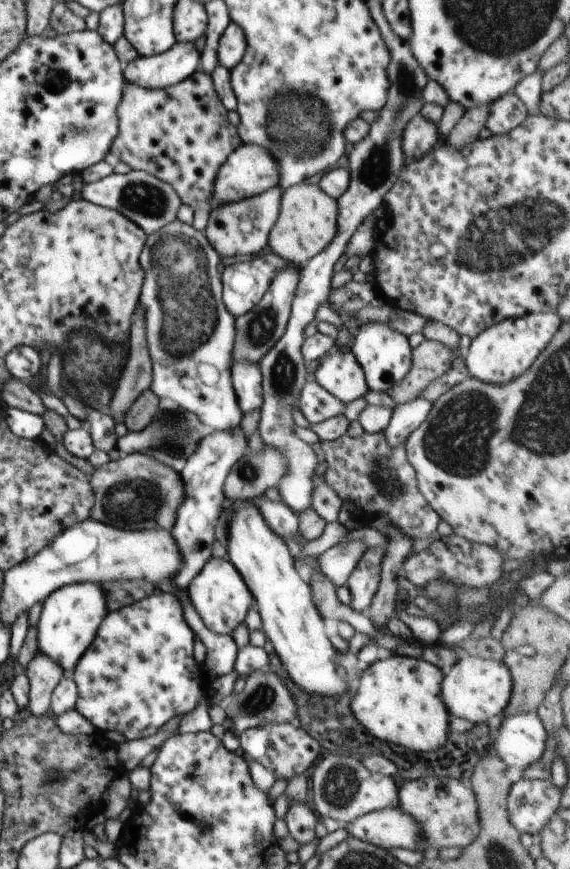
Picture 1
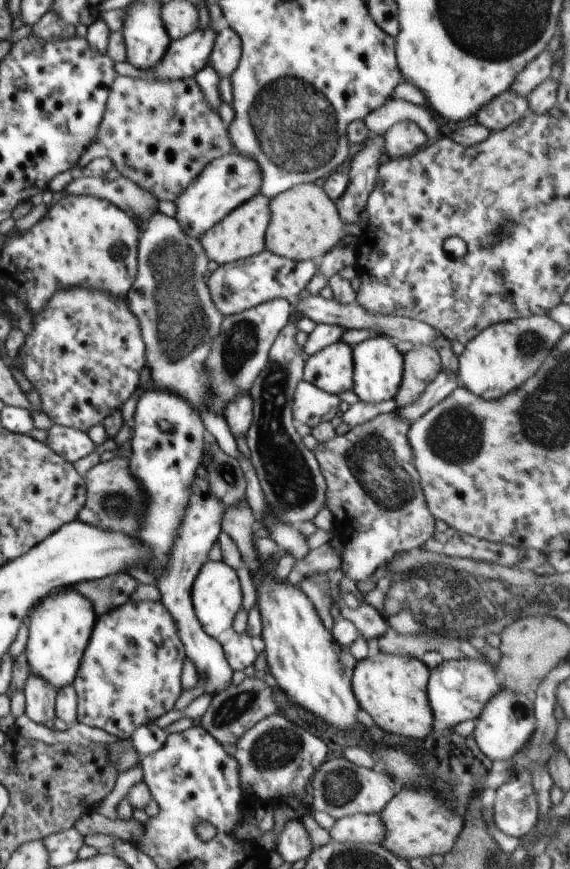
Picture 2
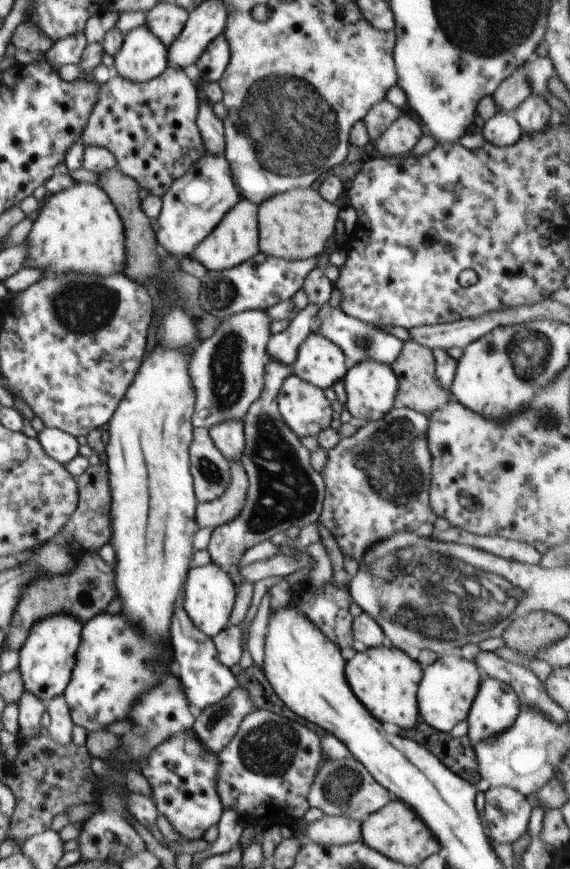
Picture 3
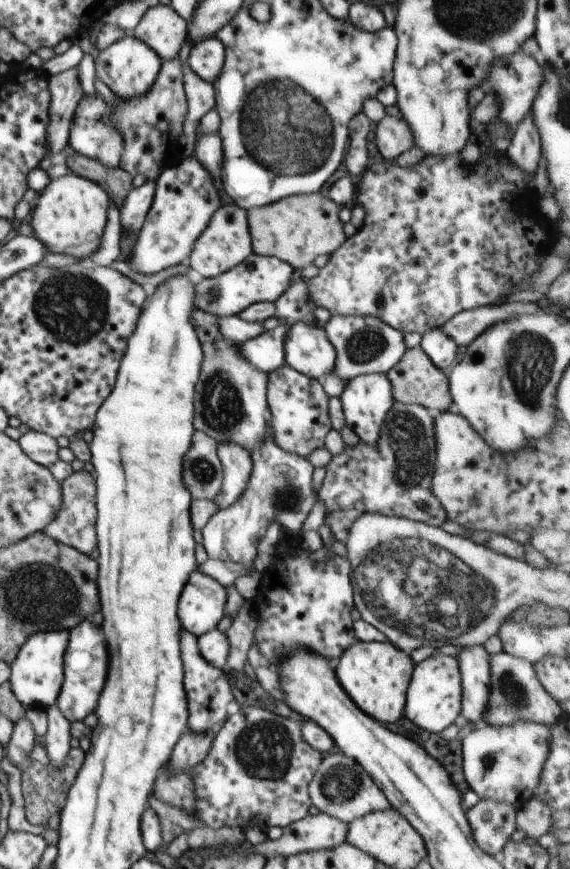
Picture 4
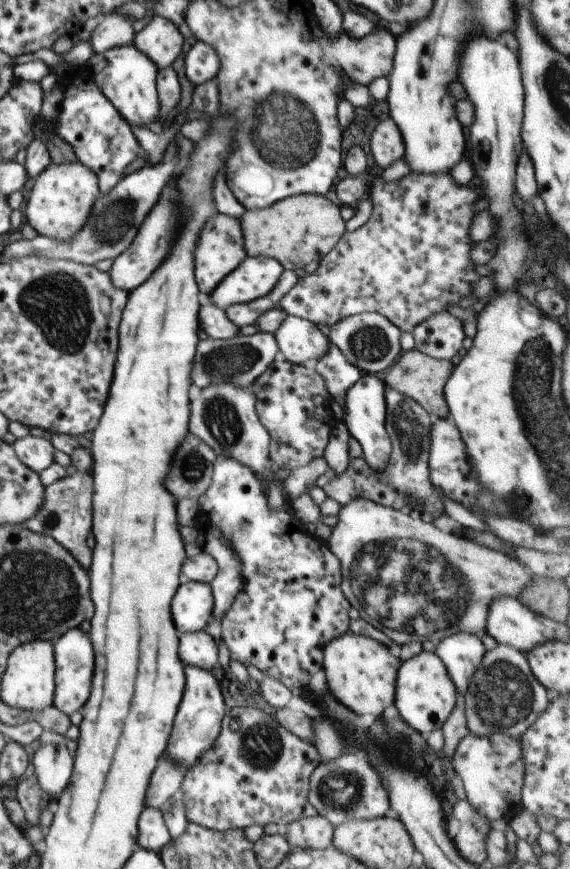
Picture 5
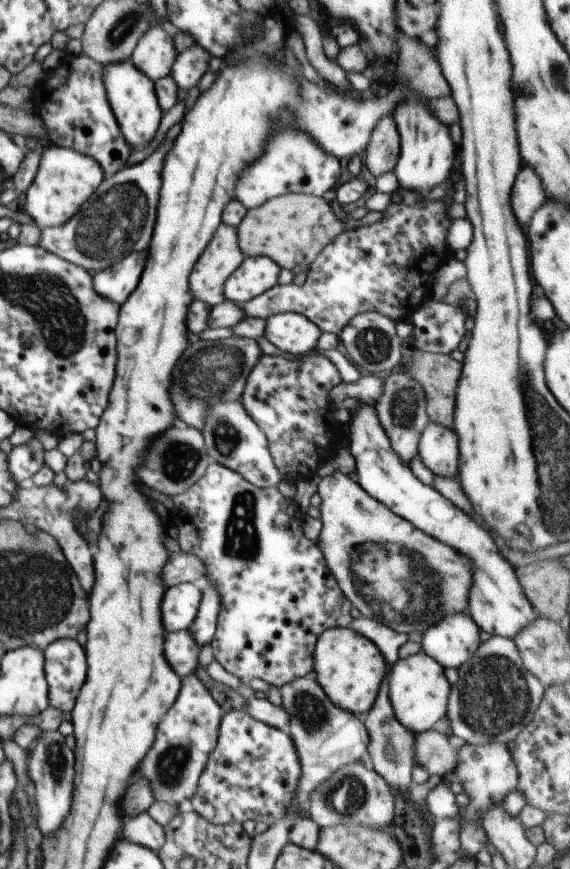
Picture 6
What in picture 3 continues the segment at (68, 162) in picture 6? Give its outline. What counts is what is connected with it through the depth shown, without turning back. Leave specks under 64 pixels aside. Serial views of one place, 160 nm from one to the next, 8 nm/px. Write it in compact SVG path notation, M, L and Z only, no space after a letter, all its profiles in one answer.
M75 183L66 191L52 194L33 223L32 231L25 243L28 248L28 256L24 260L25 268L38 268L44 272L44 275L80 272L110 276L110 274L120 273L126 266L124 264L126 262L124 224L106 192L97 185Z

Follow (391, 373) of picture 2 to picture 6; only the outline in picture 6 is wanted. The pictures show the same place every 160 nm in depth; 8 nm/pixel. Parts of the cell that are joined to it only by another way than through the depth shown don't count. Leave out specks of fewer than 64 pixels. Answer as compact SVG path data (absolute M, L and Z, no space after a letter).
M362 404L350 417L352 427L350 452L356 462L355 472L358 484L380 504L384 504L392 513L410 522L414 528L428 532L432 538L440 540L446 546L456 548L460 554L468 556L472 562L472 586L468 594L467 613L476 622L481 631L491 636L514 638L530 622L540 616L526 599L514 568L503 558L499 544L484 526L477 524L473 518L462 512L456 504L444 498L438 490L422 483L400 460L396 450L378 420L374 406Z

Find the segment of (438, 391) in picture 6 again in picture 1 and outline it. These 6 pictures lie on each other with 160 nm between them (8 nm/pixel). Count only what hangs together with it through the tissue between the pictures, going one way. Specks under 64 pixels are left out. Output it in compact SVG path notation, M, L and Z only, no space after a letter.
M421 338L414 343L408 374L390 388L388 394L397 405L413 401L433 380L453 365L453 350L441 342Z

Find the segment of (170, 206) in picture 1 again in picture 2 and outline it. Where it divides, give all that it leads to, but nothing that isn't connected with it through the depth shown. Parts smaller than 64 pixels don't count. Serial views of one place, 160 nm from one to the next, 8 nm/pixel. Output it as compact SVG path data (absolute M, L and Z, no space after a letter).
M122 175L116 180L106 180L104 177L73 179L65 190L70 195L106 199L145 224L158 211L159 198Z

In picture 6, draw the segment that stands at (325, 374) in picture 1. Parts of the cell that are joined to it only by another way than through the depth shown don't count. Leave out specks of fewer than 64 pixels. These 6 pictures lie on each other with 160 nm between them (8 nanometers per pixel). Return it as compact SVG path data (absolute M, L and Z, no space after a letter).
M282 312L270 316L265 322L264 336L270 343L284 352L293 355L309 354L312 350L321 347L318 338L320 338L322 332L314 322L311 322L302 314Z

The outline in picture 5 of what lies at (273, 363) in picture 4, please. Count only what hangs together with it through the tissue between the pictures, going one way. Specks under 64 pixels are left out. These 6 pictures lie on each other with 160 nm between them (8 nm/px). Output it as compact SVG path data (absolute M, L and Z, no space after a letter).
M260 331L253 336L239 335L232 339L212 339L198 342L198 352L192 368L192 380L198 388L211 383L230 381L240 387L250 388L252 384L275 362L279 347L274 333Z

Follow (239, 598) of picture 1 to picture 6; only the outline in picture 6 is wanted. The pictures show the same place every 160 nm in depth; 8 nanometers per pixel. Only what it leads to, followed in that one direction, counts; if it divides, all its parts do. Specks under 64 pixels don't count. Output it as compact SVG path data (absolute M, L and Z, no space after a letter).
M181 583L164 594L162 622L168 632L189 630L198 613L202 592L196 584Z

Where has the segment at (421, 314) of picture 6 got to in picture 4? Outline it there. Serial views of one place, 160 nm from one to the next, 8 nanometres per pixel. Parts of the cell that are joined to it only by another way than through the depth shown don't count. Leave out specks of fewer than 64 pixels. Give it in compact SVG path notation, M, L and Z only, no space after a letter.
M432 328L422 334L420 348L426 352L433 364L440 369L456 364L458 344L442 333L441 328Z

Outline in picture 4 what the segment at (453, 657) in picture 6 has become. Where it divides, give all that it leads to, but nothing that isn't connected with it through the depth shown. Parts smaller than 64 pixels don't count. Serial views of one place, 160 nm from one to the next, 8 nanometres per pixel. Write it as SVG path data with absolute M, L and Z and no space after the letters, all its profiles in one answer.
M482 645L464 646L454 658L458 660L462 682L461 714L475 726L481 725L488 708L490 655Z

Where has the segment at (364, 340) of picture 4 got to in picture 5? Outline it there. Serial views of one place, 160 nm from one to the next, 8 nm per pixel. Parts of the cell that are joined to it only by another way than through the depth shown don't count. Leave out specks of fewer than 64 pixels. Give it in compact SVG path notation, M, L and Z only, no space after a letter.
M378 312L353 315L330 327L328 339L344 356L344 359L362 374L375 375L394 365L401 352L400 338L403 333L390 320Z

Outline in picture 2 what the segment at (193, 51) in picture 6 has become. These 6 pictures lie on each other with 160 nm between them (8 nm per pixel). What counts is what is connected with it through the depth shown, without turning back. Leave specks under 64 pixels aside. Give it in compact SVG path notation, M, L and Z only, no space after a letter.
M227 24L217 31L217 38L209 57L209 65L216 70L218 78L230 77L242 57L242 44L236 32Z

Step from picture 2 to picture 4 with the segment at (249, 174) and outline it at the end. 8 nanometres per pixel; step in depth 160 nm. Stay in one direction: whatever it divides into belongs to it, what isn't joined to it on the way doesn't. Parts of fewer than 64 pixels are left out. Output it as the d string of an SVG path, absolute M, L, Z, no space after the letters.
M194 156L182 158L176 165L165 169L155 181L154 201L126 262L135 272L143 275L156 274L171 266L187 263L196 240L221 205L220 194L216 192L210 172Z

